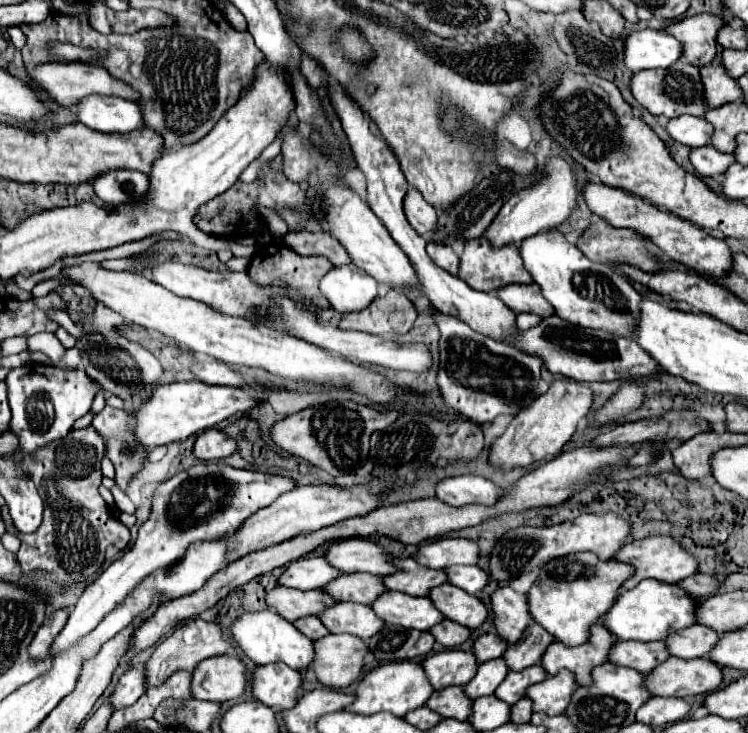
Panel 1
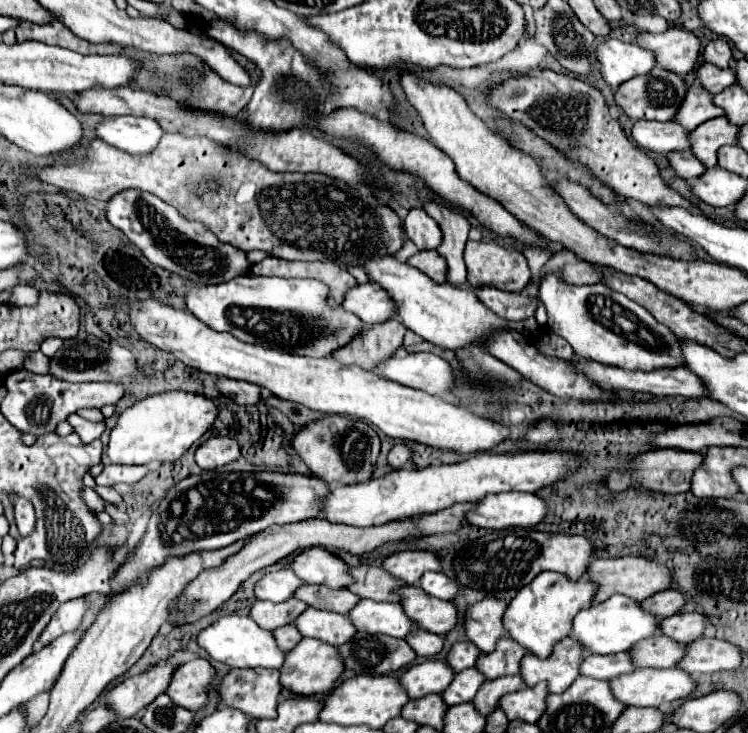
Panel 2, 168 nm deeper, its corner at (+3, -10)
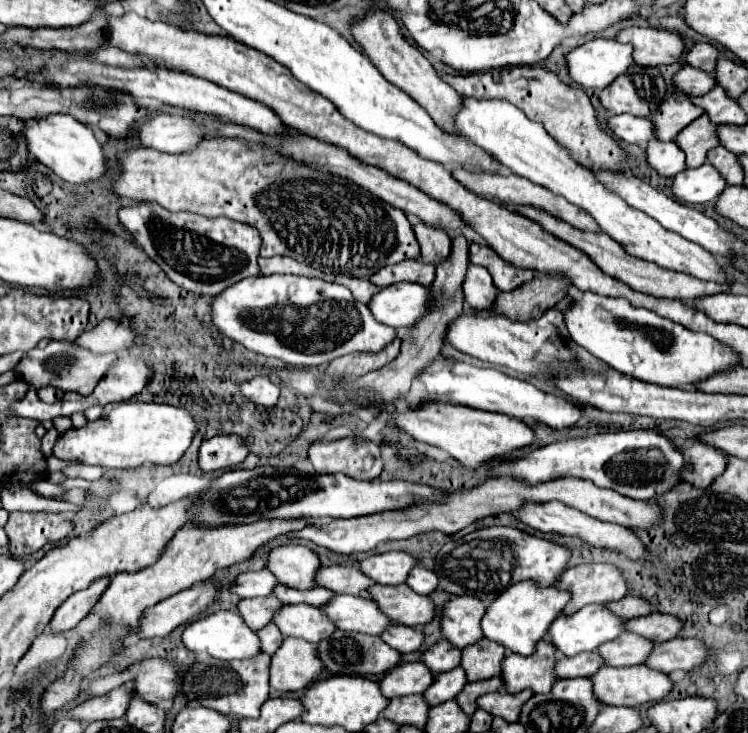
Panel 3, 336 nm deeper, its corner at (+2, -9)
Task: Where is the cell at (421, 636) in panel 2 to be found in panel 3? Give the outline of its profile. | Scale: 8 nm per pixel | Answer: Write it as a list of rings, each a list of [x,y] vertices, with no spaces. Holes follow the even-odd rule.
[[[392,625],[388,631],[384,631],[382,637],[390,647],[402,651],[402,653],[412,653],[418,651],[424,643],[424,633],[420,629],[412,629],[406,625]]]

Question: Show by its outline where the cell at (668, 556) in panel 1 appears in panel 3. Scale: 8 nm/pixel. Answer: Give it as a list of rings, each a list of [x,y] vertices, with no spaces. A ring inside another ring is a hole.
[[[610,563],[570,567],[564,571],[564,579],[560,579],[558,587],[572,593],[572,601],[562,611],[564,615],[576,613],[590,603],[610,603],[628,595],[628,583],[622,571]]]

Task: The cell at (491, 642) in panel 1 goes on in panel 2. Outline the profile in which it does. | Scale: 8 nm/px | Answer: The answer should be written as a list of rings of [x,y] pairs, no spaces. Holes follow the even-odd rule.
[[[457,642],[449,650],[445,662],[451,666],[451,670],[461,672],[465,668],[471,668],[475,664],[475,660],[477,660],[479,654],[481,654],[481,650],[475,644],[471,644],[471,642]]]

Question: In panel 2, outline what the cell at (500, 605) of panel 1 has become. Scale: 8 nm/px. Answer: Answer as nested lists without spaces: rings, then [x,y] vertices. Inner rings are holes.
[[[483,598],[467,608],[463,628],[467,638],[477,644],[481,652],[493,652],[495,642],[507,634],[501,622],[505,608],[507,602],[495,598]]]

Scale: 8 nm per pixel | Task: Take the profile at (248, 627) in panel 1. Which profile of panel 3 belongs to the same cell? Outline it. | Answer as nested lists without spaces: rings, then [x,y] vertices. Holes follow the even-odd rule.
[[[216,611],[212,615],[206,615],[204,619],[192,621],[184,629],[182,641],[194,653],[208,653],[208,655],[212,655],[216,659],[224,659],[224,661],[250,659],[250,657],[256,657],[258,653],[262,653],[256,631],[252,631],[240,617],[240,613],[234,613],[234,611]]]

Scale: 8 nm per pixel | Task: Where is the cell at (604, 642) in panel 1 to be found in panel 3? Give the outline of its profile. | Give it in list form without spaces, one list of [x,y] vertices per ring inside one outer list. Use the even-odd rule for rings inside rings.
[[[542,639],[536,645],[536,653],[530,657],[510,653],[502,663],[504,689],[508,693],[520,693],[532,689],[534,693],[548,693],[558,681],[554,667],[560,653],[548,639]]]

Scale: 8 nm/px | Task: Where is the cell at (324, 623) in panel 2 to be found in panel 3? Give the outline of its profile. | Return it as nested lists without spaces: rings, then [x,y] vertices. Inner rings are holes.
[[[286,605],[276,613],[274,623],[286,637],[302,637],[312,643],[320,643],[336,631],[326,611],[312,605]]]

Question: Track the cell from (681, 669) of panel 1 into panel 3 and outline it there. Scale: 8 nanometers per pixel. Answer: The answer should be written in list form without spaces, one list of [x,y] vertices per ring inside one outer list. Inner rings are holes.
[[[634,665],[634,667],[602,667],[596,675],[590,677],[596,689],[596,697],[600,699],[600,703],[604,705],[626,705],[626,707],[634,707],[634,705],[644,705],[650,701],[662,701],[674,687],[672,679],[656,669],[650,669],[646,665]]]

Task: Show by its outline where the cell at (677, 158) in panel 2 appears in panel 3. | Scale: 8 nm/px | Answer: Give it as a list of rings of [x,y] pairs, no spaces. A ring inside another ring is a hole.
[[[654,139],[652,143],[648,143],[646,153],[650,167],[654,167],[664,177],[674,177],[686,169],[686,155],[674,141],[664,143]]]

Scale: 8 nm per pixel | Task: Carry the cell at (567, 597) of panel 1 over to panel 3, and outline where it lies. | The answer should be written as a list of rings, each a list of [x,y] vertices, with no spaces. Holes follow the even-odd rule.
[[[522,581],[508,587],[488,609],[482,619],[484,637],[502,643],[506,649],[518,655],[532,655],[536,643],[548,633],[554,619],[568,605],[572,595],[558,587],[542,587],[536,581]]]

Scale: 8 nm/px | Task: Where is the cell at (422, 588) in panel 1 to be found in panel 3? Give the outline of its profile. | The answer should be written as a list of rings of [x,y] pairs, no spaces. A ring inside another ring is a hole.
[[[342,565],[322,567],[316,581],[318,581],[316,585],[326,587],[330,591],[358,595],[358,597],[366,597],[366,599],[370,595],[368,589],[374,585],[374,581],[368,575],[364,575],[356,565],[350,565],[350,567],[342,567]]]

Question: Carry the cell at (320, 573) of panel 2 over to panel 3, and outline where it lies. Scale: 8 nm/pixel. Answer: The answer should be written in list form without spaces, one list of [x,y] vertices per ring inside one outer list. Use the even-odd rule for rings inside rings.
[[[286,543],[268,553],[268,569],[288,587],[316,587],[316,573],[320,567],[322,563],[318,555],[304,545]]]

